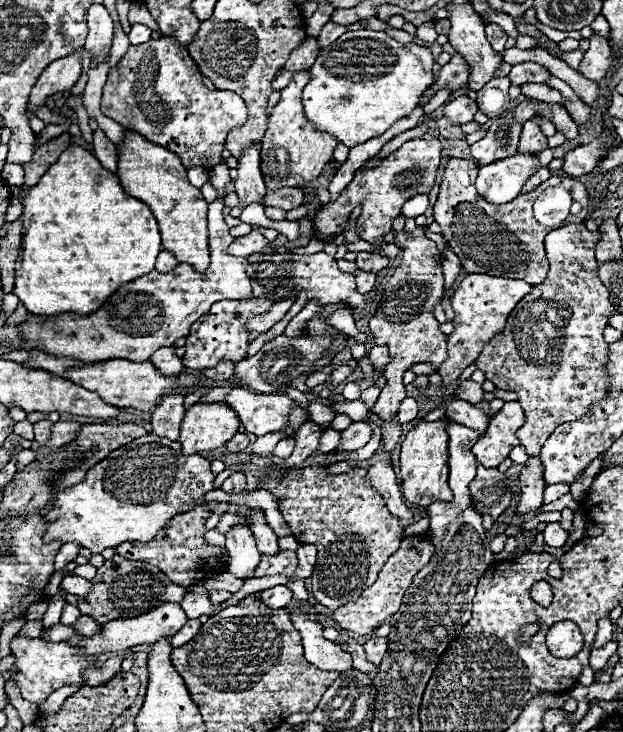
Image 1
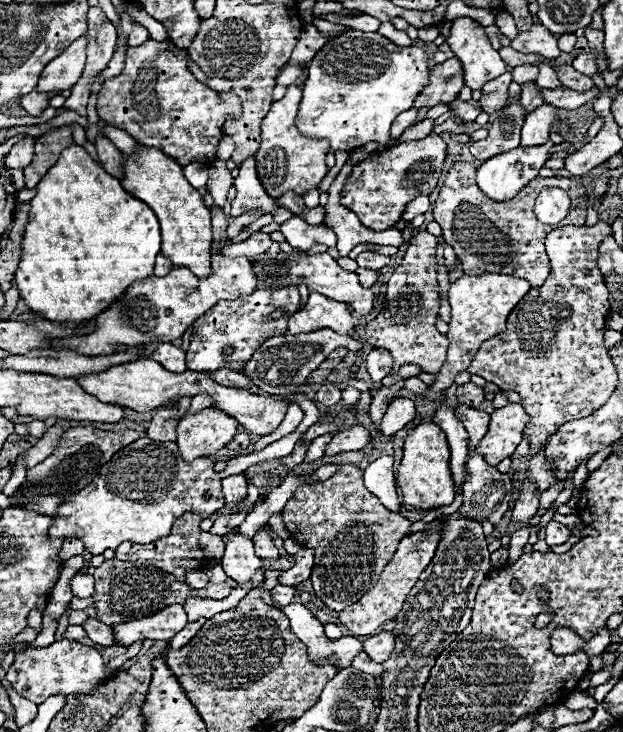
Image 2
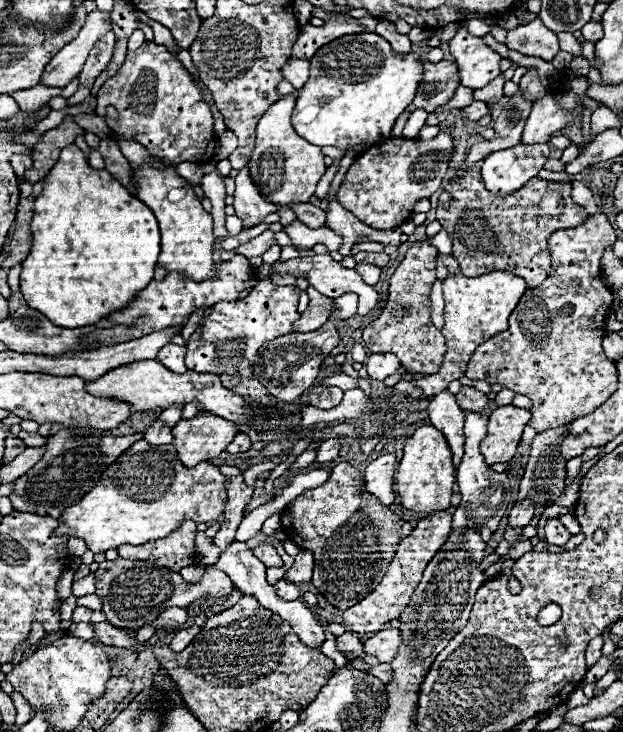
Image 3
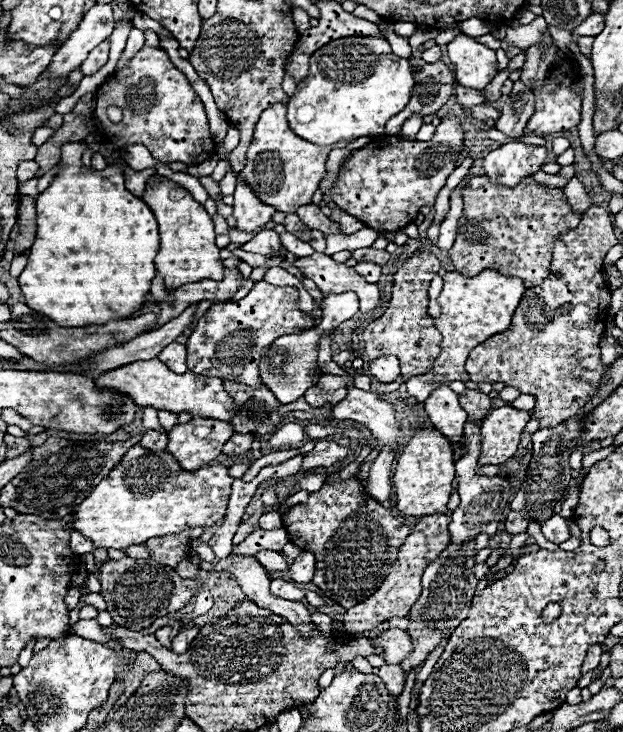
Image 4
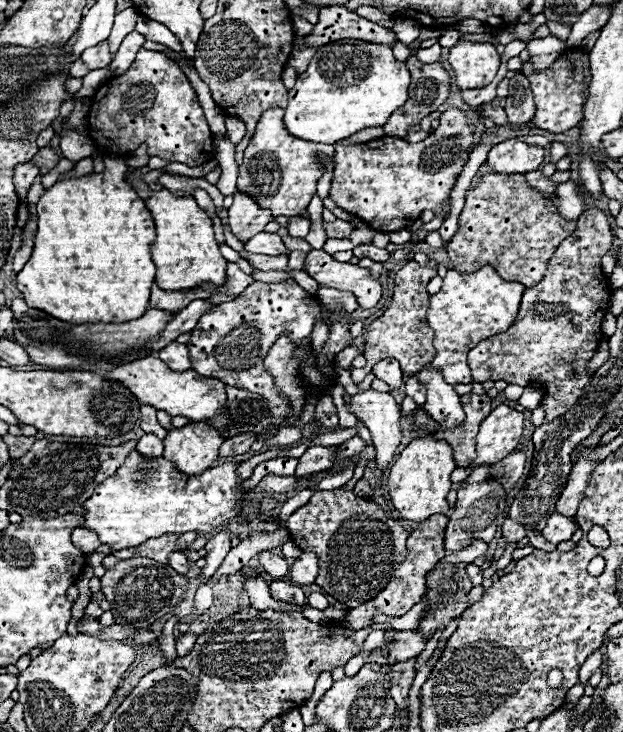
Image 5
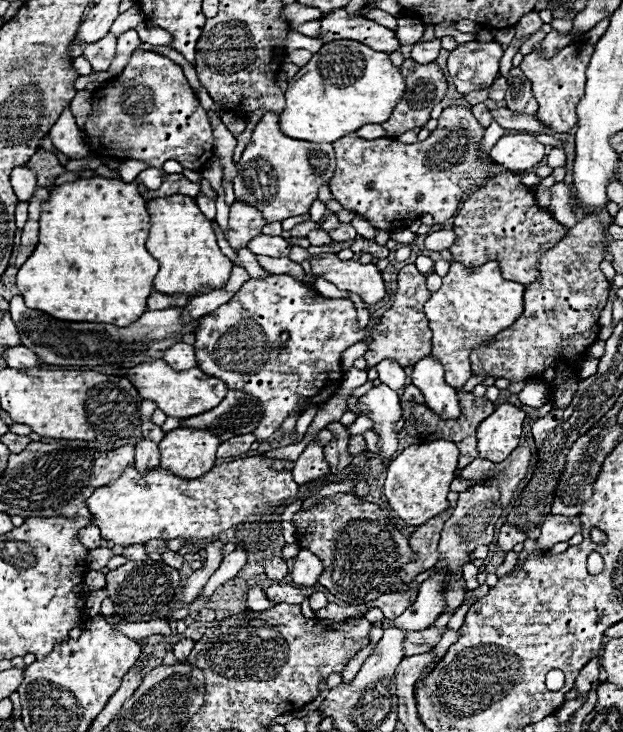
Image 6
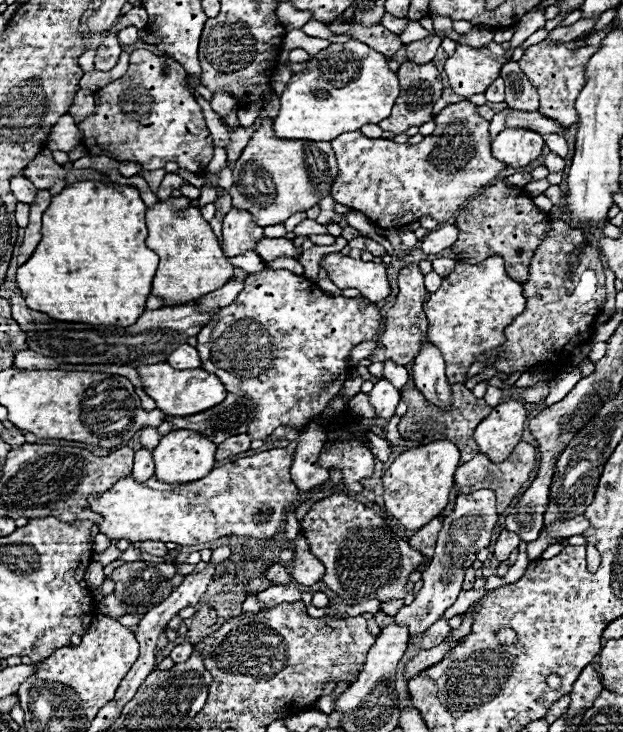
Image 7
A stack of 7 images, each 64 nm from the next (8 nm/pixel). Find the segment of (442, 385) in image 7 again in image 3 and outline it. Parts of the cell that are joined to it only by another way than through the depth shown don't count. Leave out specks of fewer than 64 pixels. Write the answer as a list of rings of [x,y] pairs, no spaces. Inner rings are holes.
[[[448,390],[440,392],[434,396],[434,400],[428,406],[428,414],[432,420],[432,426],[436,426],[448,440],[448,446],[452,450],[452,462],[454,468],[460,466],[462,462],[462,454],[464,454],[464,412],[462,408],[456,404],[454,394],[450,394]]]

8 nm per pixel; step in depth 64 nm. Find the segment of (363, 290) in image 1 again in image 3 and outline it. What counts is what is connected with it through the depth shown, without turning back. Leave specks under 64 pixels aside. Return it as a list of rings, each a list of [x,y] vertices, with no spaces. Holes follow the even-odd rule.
[[[356,264],[356,268],[354,268],[356,272],[360,272],[360,276],[362,276],[362,280],[366,282],[366,284],[376,284],[378,282],[378,278],[380,278],[380,268],[376,268],[376,266],[370,266],[370,264]]]

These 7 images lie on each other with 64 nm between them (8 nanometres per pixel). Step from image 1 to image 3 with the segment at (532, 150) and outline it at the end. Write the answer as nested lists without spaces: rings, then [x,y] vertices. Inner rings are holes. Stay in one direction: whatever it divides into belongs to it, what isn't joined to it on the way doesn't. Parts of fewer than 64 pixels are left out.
[[[552,88],[548,90],[548,94],[538,100],[534,106],[532,106],[532,112],[526,120],[526,126],[524,126],[524,134],[522,134],[522,144],[540,144],[540,142],[548,142],[550,136],[556,132],[556,130],[562,130],[568,126],[568,122],[572,120],[572,114],[576,114],[580,110],[574,108],[574,110],[564,110],[560,108],[556,102],[554,102],[554,94],[556,92],[562,92],[560,88]]]

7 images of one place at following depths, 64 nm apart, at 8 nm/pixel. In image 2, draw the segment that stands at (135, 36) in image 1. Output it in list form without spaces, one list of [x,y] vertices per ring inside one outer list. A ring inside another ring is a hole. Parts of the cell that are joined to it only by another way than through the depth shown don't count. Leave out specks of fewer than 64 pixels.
[[[136,26],[130,34],[128,34],[128,46],[140,46],[148,40],[148,30],[144,26]]]

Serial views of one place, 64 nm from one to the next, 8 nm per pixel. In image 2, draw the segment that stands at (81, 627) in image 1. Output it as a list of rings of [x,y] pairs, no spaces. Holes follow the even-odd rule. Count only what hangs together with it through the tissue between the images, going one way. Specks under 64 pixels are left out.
[[[88,618],[88,620],[82,624],[82,628],[86,630],[86,636],[88,636],[92,642],[96,642],[96,644],[100,644],[100,646],[112,646],[112,644],[114,644],[112,628],[106,626],[106,624],[102,624],[102,622],[98,622],[96,618]]]

